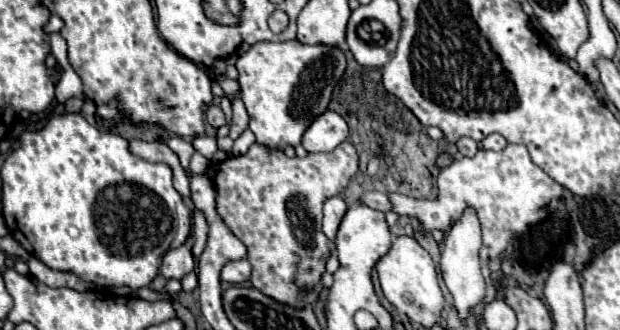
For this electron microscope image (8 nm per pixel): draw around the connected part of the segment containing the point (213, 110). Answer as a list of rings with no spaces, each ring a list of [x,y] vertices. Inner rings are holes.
[[[210,104],[208,108],[206,108],[206,120],[214,126],[214,128],[218,128],[218,126],[224,126],[224,112],[222,112],[222,108],[218,106],[218,104]]]

